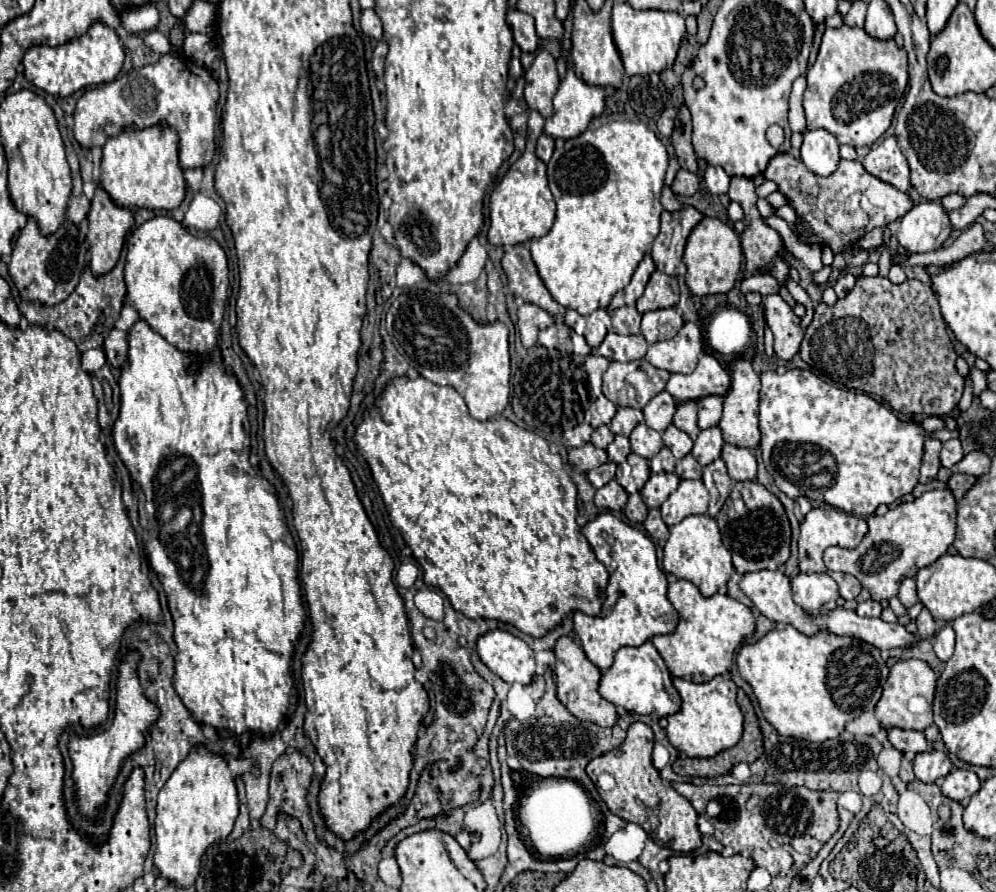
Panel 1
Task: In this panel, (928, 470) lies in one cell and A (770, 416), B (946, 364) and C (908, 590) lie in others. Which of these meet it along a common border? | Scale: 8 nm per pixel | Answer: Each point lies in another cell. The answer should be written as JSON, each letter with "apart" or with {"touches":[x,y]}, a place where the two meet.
{"A":{"touches":[921,460]},"B":"apart","C":"apart"}

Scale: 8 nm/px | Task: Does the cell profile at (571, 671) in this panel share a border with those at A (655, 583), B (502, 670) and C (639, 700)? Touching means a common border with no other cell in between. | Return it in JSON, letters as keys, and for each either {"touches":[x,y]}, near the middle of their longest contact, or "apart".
{"A":{"touches":[588,658]},"B":"apart","C":{"touches":[602,695]}}

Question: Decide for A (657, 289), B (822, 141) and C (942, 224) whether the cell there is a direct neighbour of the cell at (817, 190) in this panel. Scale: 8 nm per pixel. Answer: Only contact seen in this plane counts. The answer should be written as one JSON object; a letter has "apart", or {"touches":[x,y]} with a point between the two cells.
{"A":"apart","B":{"touches":[815,173]},"C":{"touches":[905,213]}}

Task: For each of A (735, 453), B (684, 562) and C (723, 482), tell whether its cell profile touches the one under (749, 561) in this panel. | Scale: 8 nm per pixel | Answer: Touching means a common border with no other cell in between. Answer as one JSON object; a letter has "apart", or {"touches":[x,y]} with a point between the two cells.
{"A":{"touches":[744,481]},"B":{"touches":[724,546]},"C":{"touches":[724,501]}}

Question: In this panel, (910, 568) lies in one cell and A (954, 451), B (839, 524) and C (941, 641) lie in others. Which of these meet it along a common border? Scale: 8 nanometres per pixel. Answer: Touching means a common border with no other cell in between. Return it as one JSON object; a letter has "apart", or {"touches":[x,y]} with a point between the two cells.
{"A":"apart","B":{"touches":[844,549]},"C":"apart"}

